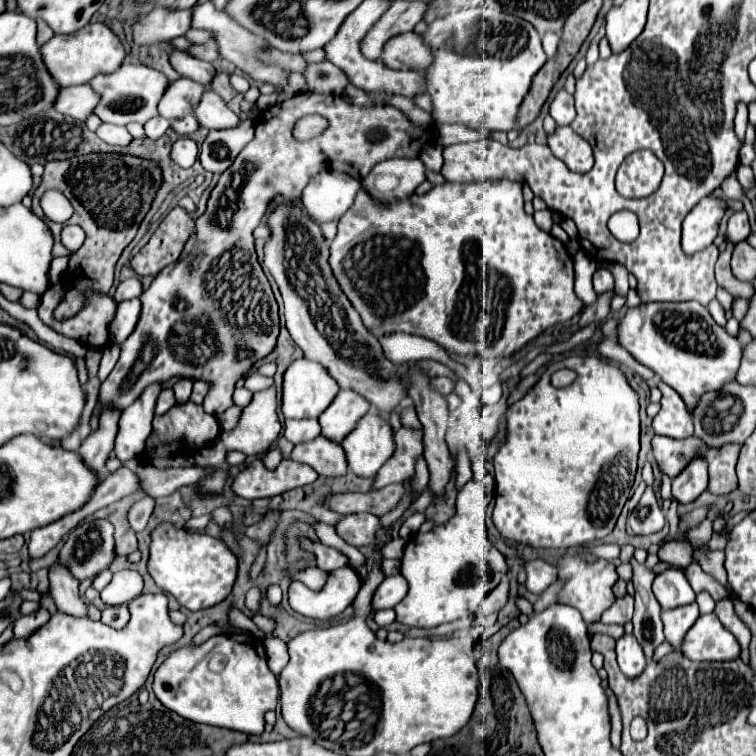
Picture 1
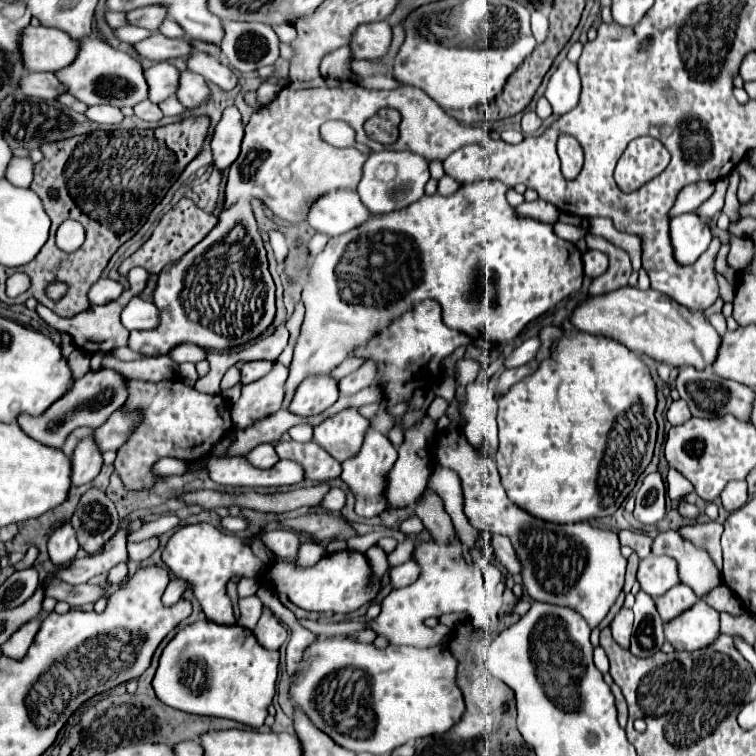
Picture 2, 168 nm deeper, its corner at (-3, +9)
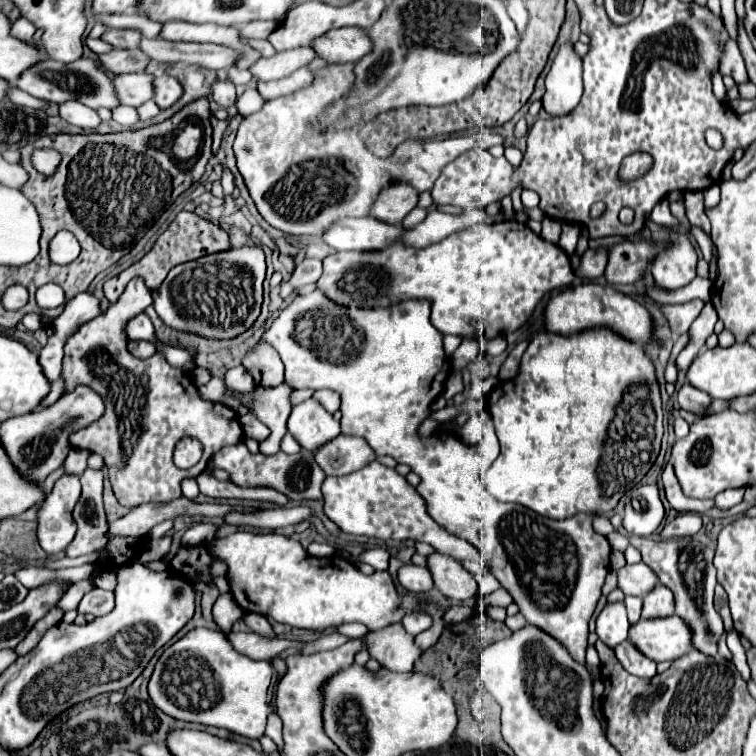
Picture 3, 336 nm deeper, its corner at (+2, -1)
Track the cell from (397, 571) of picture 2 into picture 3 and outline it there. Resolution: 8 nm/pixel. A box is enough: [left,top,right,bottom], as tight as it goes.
[397,564,433,594]

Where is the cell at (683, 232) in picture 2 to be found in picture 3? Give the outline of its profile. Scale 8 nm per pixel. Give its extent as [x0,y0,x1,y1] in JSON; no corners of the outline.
[645,216,697,290]

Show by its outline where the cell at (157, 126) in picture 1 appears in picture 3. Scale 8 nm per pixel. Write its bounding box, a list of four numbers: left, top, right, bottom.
[111,106,139,128]

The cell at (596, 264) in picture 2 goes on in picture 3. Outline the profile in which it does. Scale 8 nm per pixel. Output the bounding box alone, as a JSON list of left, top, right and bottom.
[575,248,607,280]

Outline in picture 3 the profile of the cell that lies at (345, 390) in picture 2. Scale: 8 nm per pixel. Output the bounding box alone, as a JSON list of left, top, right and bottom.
[313,390,339,412]

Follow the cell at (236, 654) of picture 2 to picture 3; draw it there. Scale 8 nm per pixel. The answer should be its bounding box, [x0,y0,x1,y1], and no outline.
[149,628,273,738]

